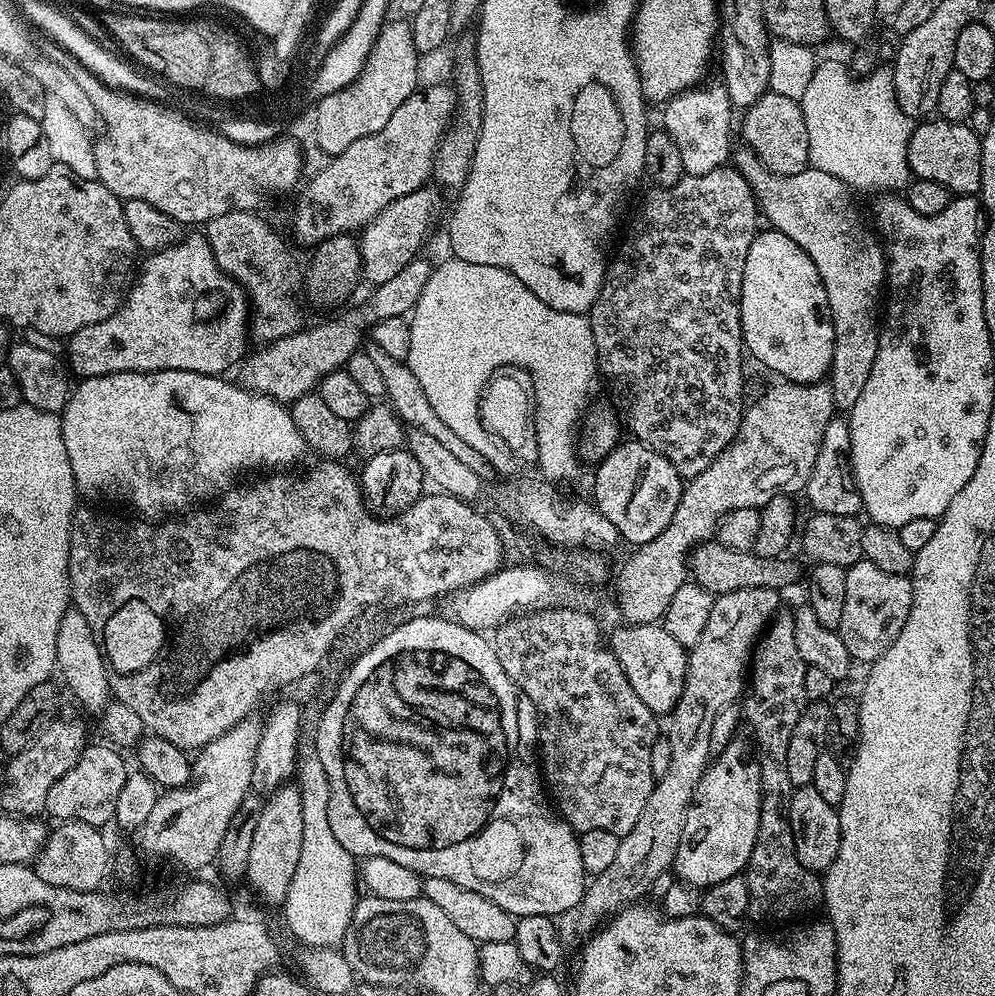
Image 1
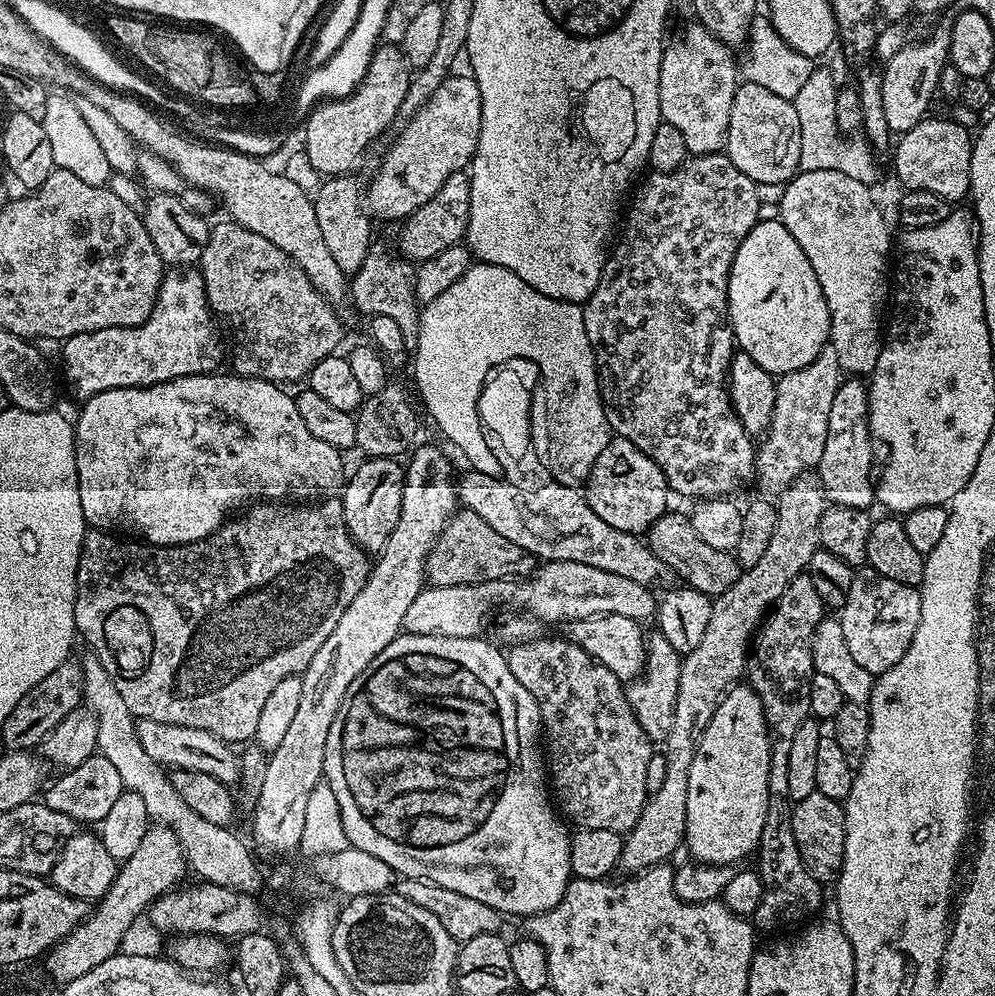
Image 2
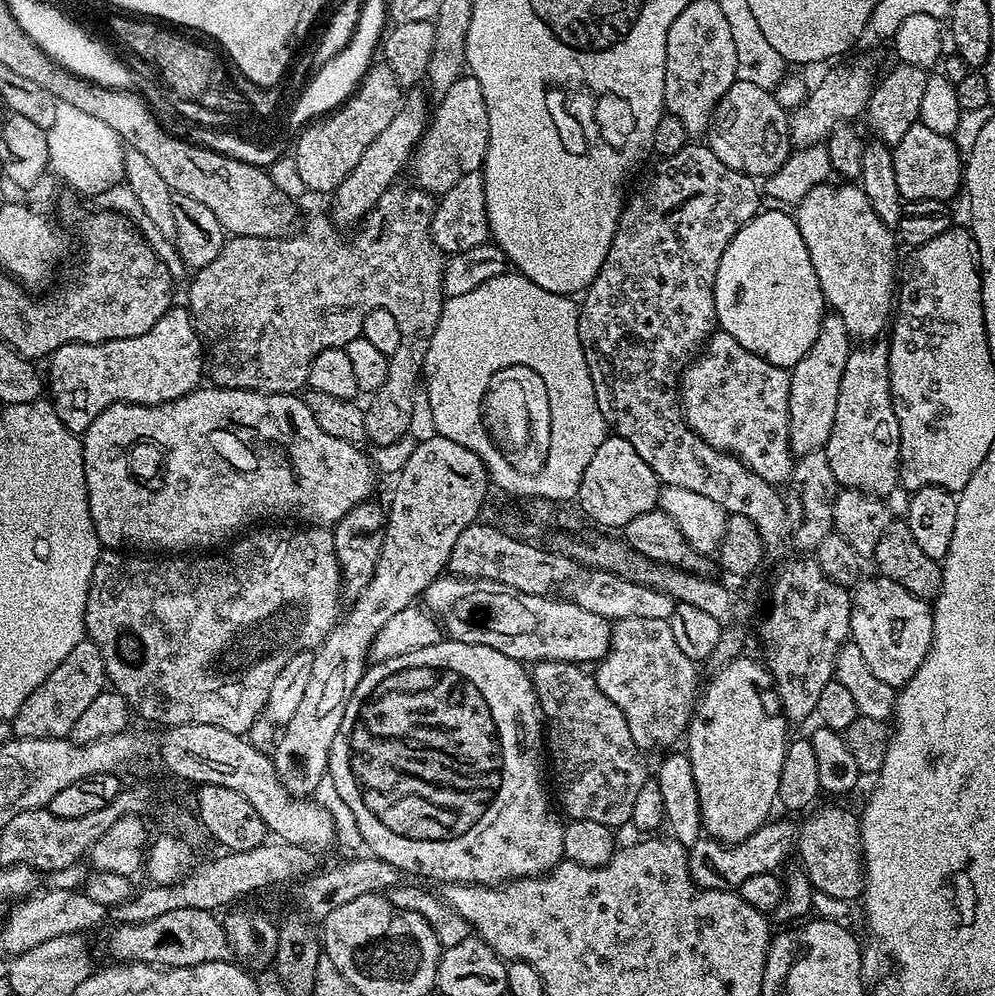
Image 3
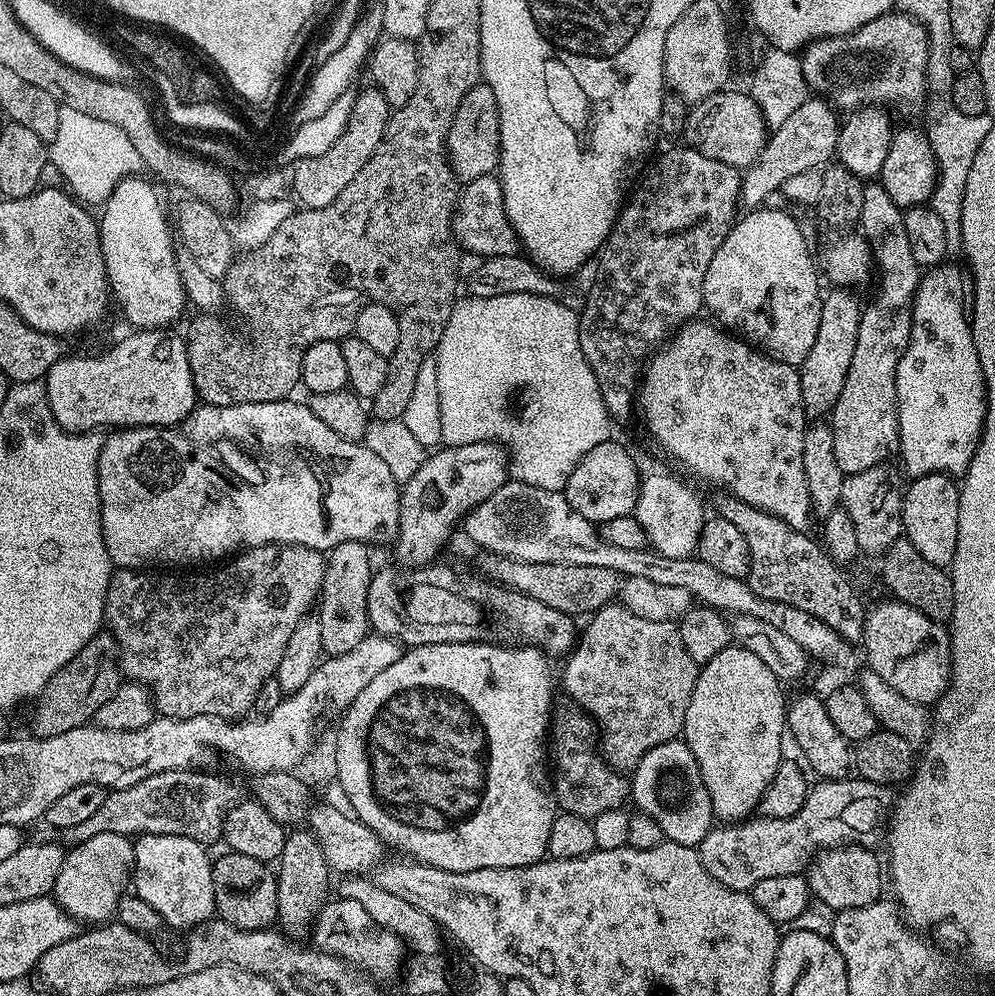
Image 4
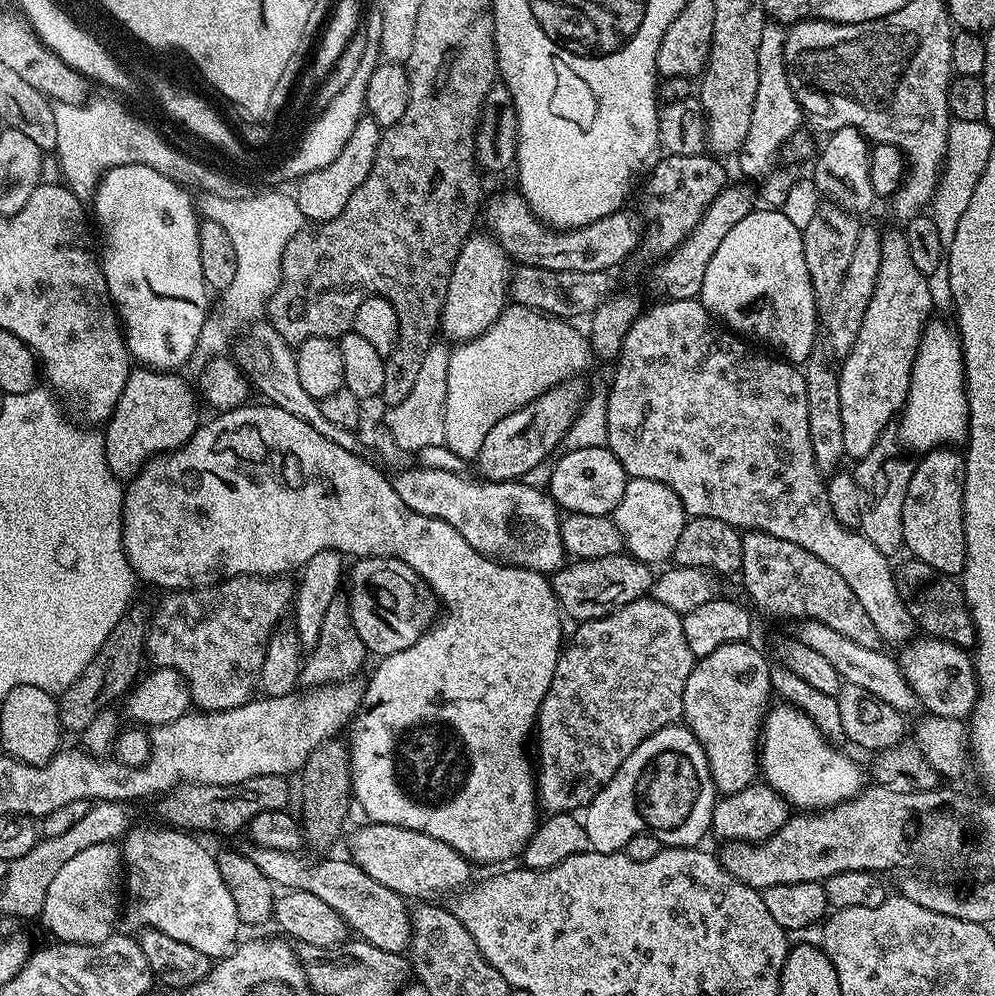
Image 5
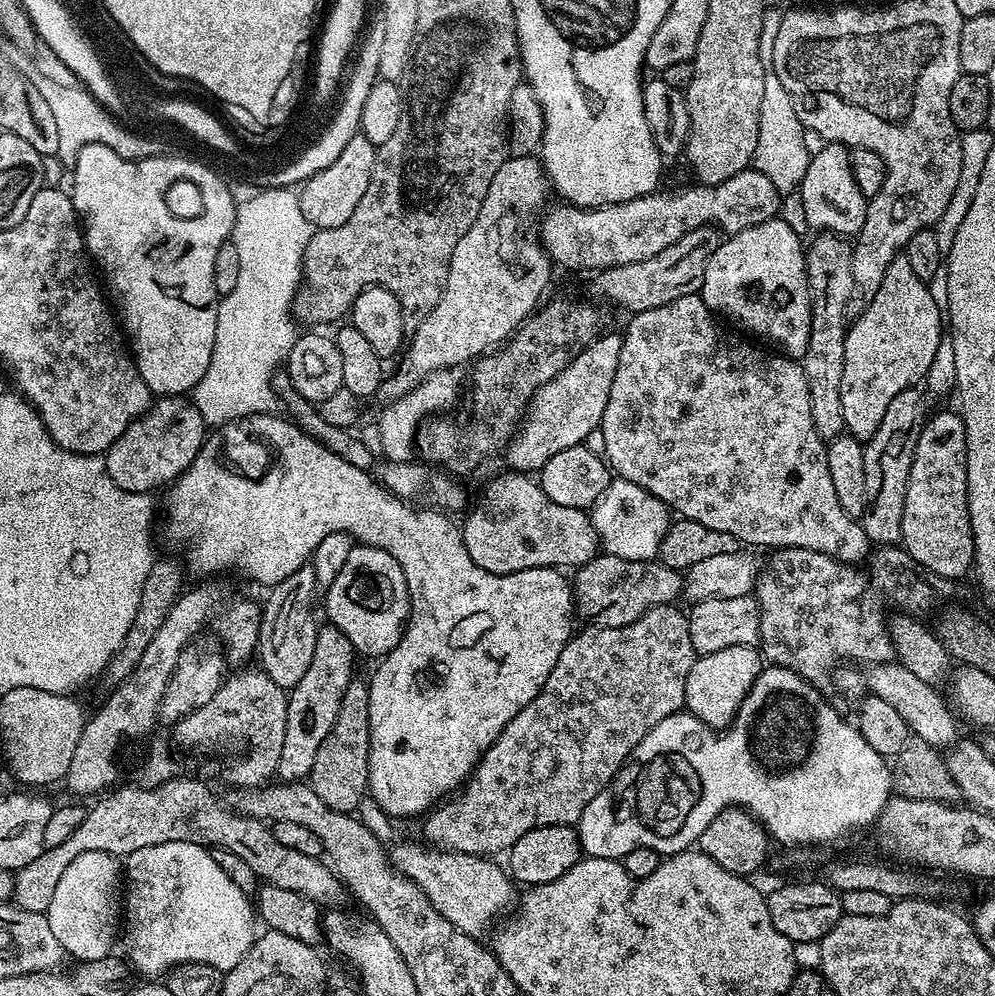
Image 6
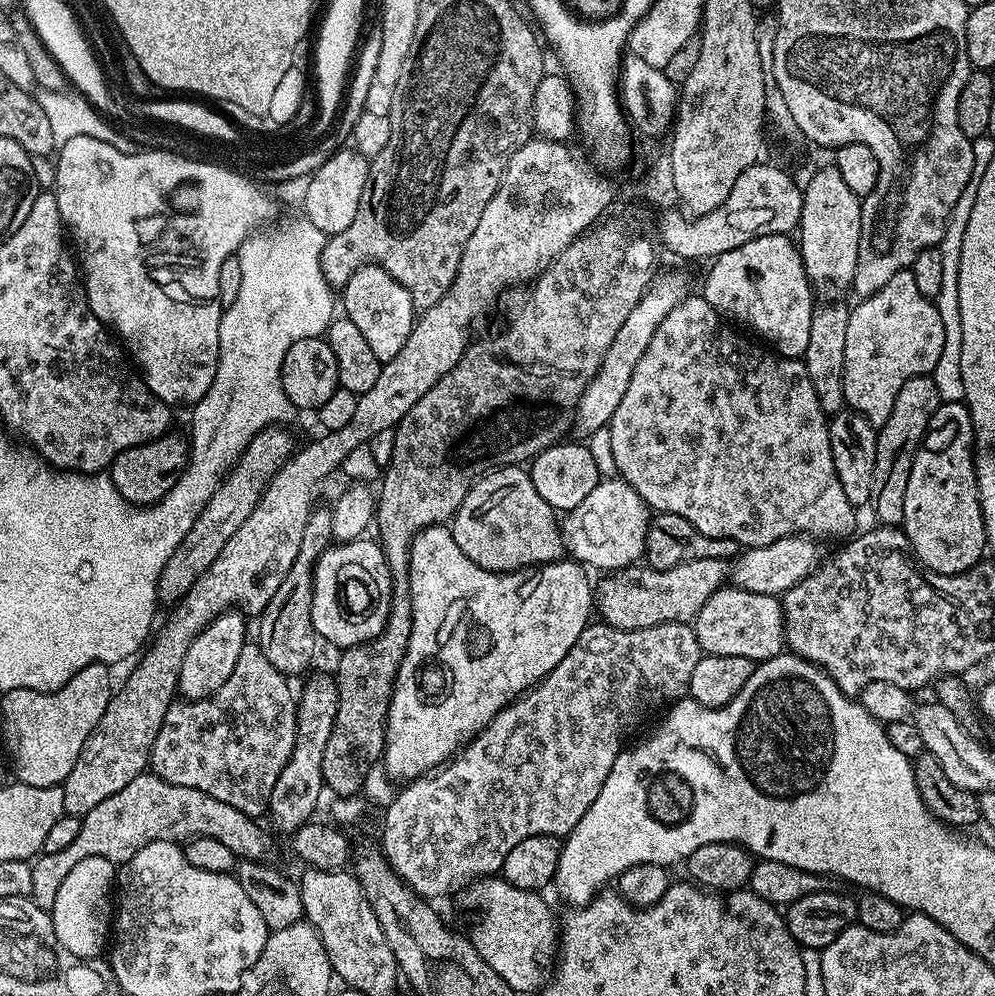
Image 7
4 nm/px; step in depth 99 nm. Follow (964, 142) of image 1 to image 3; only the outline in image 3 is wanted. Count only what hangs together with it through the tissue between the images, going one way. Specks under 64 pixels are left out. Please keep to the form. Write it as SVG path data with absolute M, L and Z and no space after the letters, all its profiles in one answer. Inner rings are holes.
M917 122L902 134L902 142L892 148L894 158L894 179L898 182L901 201L943 200L951 201L951 196L961 191L964 178L965 157L955 139L946 134L937 134L929 127Z

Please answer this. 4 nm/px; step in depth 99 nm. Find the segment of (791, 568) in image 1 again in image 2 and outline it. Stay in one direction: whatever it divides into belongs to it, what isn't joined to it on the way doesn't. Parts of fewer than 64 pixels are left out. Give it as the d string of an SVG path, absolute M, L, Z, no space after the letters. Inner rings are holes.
M669 510L664 513L658 522L654 522L648 527L646 533L646 543L648 549L667 566L669 573L673 577L681 576L683 583L687 587L698 590L702 594L710 597L721 596L734 582L738 582L741 574L741 566L731 552L714 550L707 542L702 542L694 530L694 526L680 512Z

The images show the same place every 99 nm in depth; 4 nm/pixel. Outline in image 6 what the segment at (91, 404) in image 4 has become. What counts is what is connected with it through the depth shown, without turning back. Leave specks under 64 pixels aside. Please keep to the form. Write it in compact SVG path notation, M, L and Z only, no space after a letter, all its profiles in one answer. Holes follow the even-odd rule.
M187 395L161 396L103 453L104 465L122 490L155 493L155 488L171 485L194 462L206 439L204 428L204 416Z

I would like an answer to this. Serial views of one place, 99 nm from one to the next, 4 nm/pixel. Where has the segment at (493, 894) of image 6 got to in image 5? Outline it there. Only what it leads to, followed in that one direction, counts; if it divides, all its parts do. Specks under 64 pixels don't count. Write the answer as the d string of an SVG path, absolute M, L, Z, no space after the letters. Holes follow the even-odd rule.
M371 822L354 831L348 842L352 863L400 896L413 900L432 900L446 892L459 891L470 881L471 863L447 844L420 831L386 823Z

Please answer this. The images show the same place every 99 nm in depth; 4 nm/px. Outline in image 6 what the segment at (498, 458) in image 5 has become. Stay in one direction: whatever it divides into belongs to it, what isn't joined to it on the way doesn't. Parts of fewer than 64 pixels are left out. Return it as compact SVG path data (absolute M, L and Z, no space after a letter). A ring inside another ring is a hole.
M619 331L607 332L581 348L563 371L533 394L516 435L502 453L502 460L508 463L505 465L511 471L539 473L554 454L584 444L588 435L599 429L602 414L606 414L606 404L610 402L610 388L614 386L614 374L618 370L620 347L624 341Z

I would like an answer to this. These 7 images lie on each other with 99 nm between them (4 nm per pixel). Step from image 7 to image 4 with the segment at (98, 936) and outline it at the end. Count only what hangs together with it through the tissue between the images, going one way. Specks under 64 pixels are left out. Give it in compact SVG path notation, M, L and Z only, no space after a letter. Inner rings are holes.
M96 834L86 842L73 845L63 860L61 873L52 894L68 915L86 924L104 924L119 911L120 899L132 879L134 842L120 834Z

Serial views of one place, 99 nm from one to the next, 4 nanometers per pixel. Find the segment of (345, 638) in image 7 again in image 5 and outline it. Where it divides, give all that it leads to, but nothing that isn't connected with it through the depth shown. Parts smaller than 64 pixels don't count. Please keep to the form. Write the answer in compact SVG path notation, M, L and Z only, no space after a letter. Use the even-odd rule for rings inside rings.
M365 556L353 564L346 576L346 599L354 630L369 653L383 658L414 646L434 623L437 593L410 566L390 556Z

